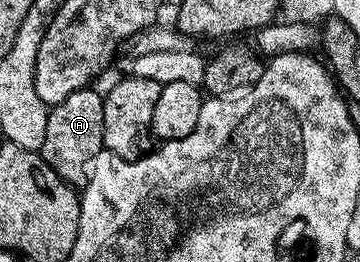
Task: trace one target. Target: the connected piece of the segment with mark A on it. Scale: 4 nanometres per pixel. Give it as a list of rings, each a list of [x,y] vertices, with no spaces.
[[[95,87],[79,88],[62,102],[51,105],[46,122],[46,138],[40,155],[69,186],[88,183],[90,165],[104,148],[104,98]]]

